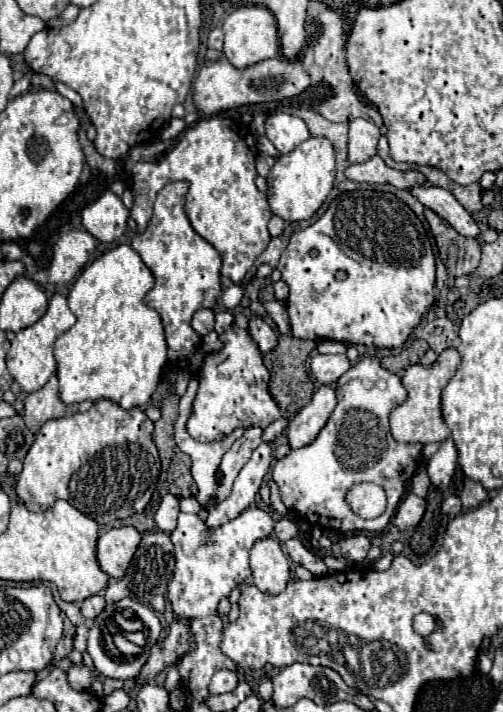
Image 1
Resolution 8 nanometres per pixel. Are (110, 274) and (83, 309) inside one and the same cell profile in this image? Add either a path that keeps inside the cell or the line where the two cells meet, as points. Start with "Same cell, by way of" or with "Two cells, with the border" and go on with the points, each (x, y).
Same cell, by way of (92, 296)

